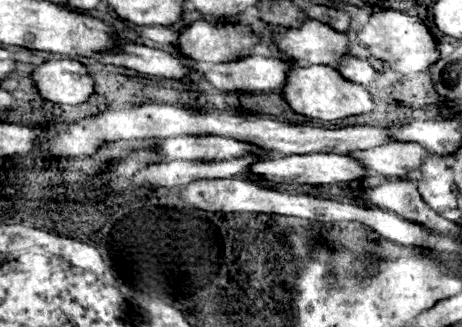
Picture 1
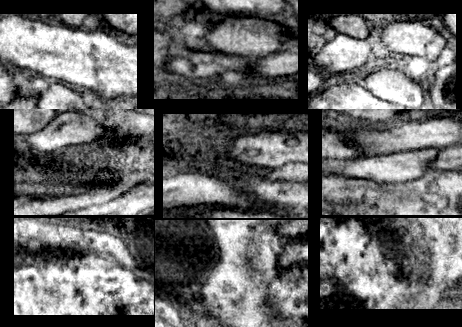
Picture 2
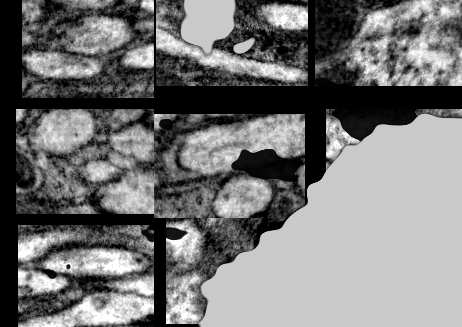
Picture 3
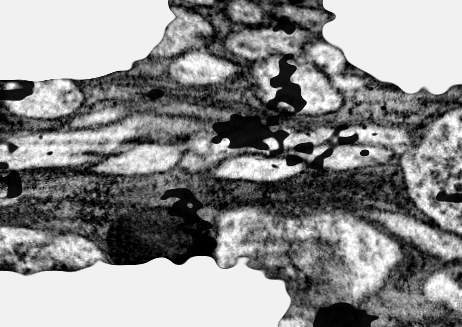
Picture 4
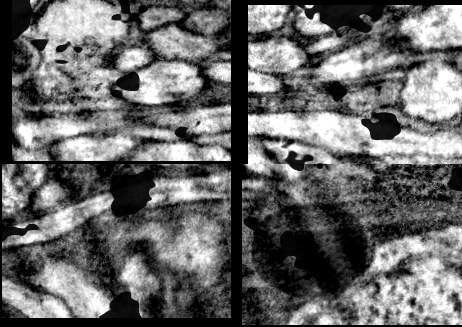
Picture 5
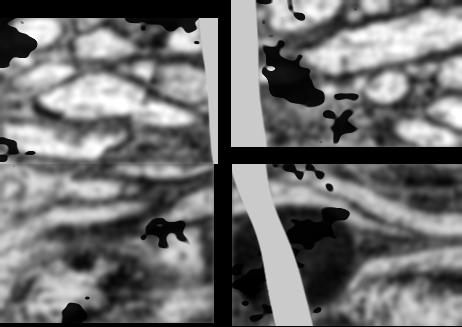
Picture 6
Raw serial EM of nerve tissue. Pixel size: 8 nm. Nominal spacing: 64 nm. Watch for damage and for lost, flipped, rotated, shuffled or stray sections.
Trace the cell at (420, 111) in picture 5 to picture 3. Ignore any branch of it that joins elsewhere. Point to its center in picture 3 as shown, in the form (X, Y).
(241, 198)

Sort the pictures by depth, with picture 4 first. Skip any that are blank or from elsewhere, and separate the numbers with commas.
4, 5, 1, 3, 6, 2

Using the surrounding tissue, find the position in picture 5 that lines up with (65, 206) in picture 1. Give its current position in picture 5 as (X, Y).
(406, 203)

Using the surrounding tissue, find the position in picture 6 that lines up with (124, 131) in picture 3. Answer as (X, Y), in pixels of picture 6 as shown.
(101, 34)

